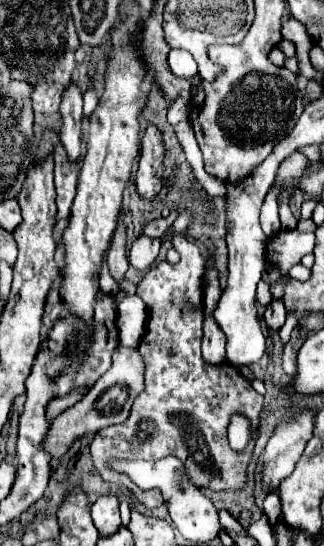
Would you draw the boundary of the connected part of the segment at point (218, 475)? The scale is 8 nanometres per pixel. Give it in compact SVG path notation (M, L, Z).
M184 235L172 237L172 247L180 253L176 265L160 261L152 267L138 285L136 295L144 299L150 309L148 333L140 343L140 353L148 365L146 389L136 397L130 417L106 429L100 429L92 443L90 455L94 467L106 483L112 483L134 495L146 509L164 505L160 491L140 491L126 477L112 473L106 463L110 459L152 459L174 455L182 461L184 473L192 485L212 491L242 491L248 483L246 469L250 465L256 437L250 433L250 445L234 451L228 445L228 425L232 413L242 413L250 419L250 427L258 427L258 417L264 397L240 375L232 365L206 365L200 355L202 341L202 271L204 257L200 249Z

